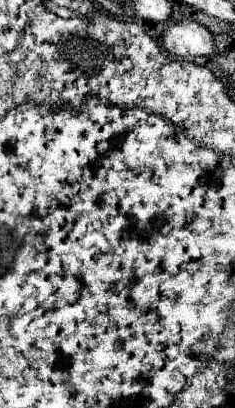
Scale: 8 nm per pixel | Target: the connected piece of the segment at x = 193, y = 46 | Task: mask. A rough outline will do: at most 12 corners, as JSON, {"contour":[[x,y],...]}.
{"contour":[[182,19],[162,35],[178,57],[212,55],[212,33]]}

